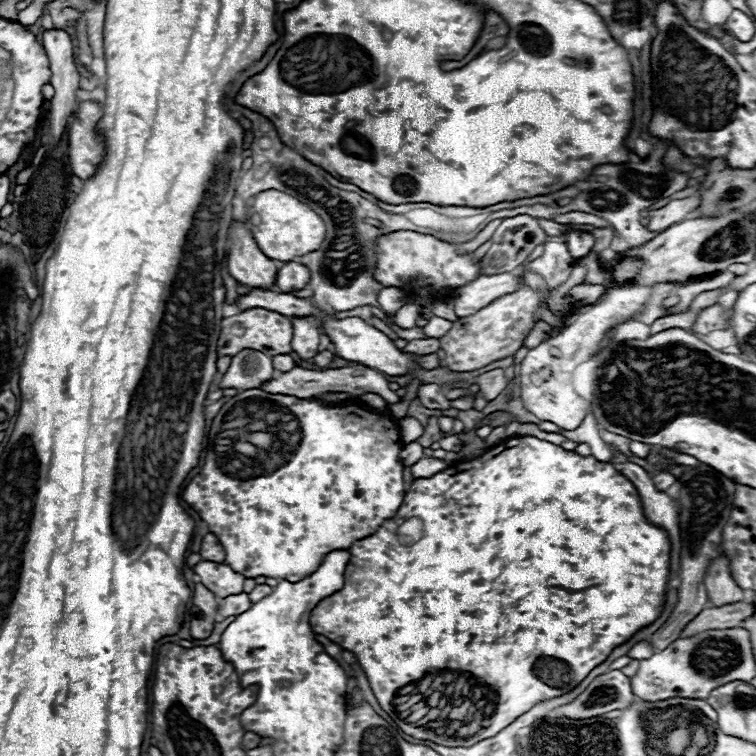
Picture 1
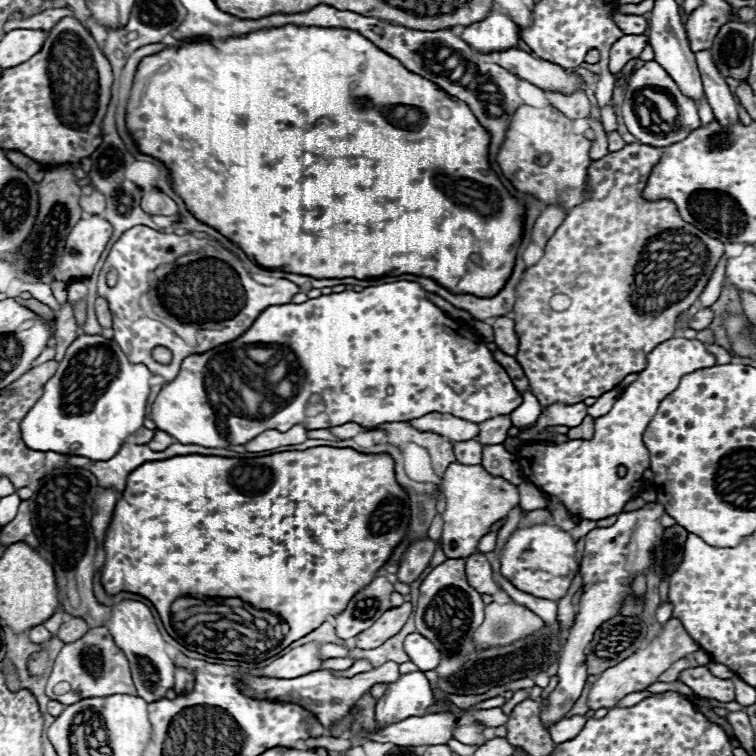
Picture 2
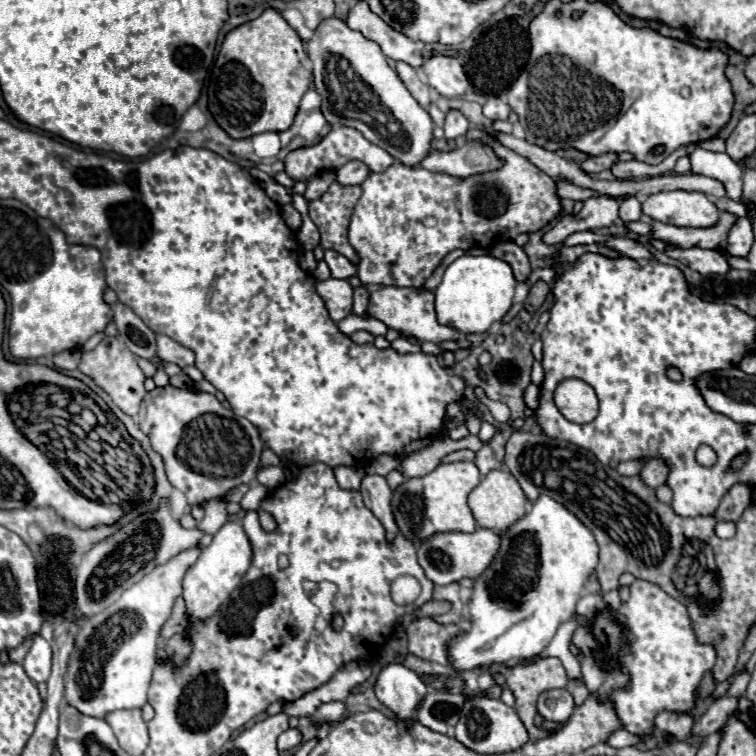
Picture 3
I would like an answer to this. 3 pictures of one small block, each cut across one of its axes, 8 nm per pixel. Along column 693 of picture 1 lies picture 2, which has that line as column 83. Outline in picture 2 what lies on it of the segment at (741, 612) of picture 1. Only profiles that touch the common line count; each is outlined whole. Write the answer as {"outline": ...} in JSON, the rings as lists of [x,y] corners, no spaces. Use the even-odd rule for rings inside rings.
{"outline":[[[70,618],[68,622],[64,622],[58,630],[58,638],[64,642],[64,644],[70,644],[70,642],[76,642],[80,640],[80,636],[84,636],[88,632],[88,624],[82,620],[82,618]]]}

